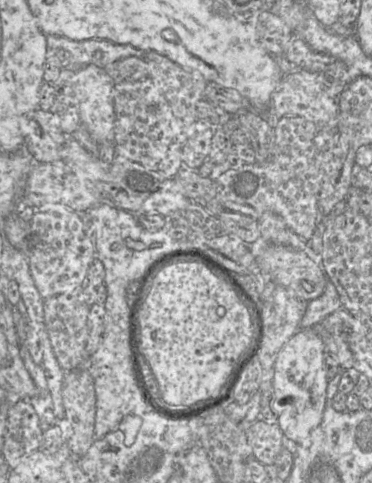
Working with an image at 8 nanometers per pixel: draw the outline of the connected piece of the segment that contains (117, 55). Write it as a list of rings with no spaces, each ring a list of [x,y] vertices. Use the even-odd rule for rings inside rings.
[[[47,35],[47,46],[49,49],[62,48],[69,51],[76,70],[90,64],[105,68],[130,56],[143,58],[146,53],[127,44],[115,44],[102,39],[73,41],[57,35]]]

